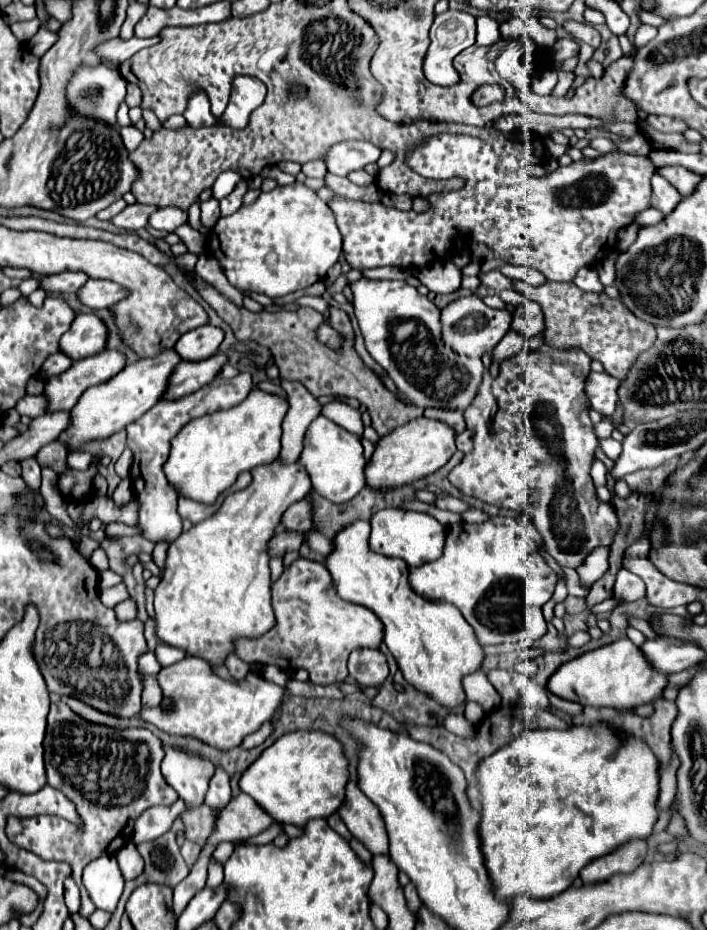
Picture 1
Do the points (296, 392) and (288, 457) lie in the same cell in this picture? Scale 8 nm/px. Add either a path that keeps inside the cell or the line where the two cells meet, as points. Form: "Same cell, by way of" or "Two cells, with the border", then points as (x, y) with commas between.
Same cell, by way of (295, 425)

